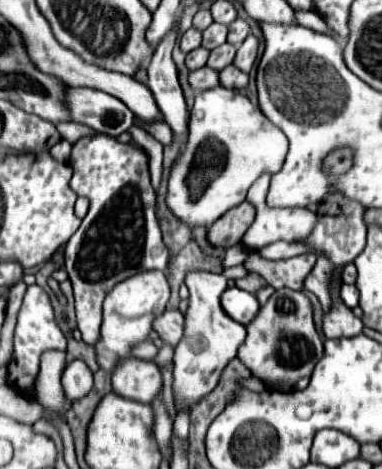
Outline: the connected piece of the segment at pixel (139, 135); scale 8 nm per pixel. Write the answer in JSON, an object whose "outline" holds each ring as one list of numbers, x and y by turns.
{"outline":[[133,126,131,130,131,136,133,140,149,154,149,170,151,170,151,182,153,182,153,188,155,192,159,192,159,186,161,186,161,176,163,176,163,146,143,128,139,126]]}

